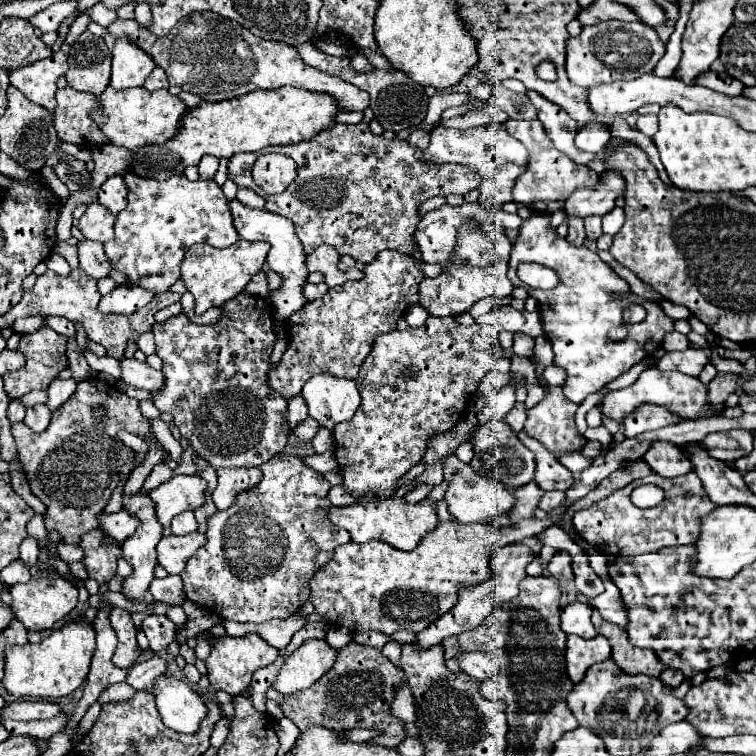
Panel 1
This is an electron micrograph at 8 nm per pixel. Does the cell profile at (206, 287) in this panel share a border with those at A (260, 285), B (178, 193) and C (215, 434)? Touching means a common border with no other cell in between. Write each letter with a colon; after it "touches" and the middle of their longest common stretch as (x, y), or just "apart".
A: touches (252, 277)
B: touches (205, 243)
C: touches (232, 299)

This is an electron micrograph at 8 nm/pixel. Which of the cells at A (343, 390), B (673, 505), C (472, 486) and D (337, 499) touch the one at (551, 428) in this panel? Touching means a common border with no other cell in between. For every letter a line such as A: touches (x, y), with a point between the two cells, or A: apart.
A: apart
B: apart
C: apart
D: apart

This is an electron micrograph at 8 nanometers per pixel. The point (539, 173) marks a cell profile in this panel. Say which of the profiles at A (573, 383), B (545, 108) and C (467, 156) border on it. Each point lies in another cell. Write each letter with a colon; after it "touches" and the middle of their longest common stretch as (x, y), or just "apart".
A: touches (541, 213)
B: touches (556, 147)
C: touches (527, 158)

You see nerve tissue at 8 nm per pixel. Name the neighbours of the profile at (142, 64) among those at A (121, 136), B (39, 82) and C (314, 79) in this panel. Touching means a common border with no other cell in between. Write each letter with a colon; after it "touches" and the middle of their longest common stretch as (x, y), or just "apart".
A: touches (124, 89)
B: apart
C: touches (138, 47)

